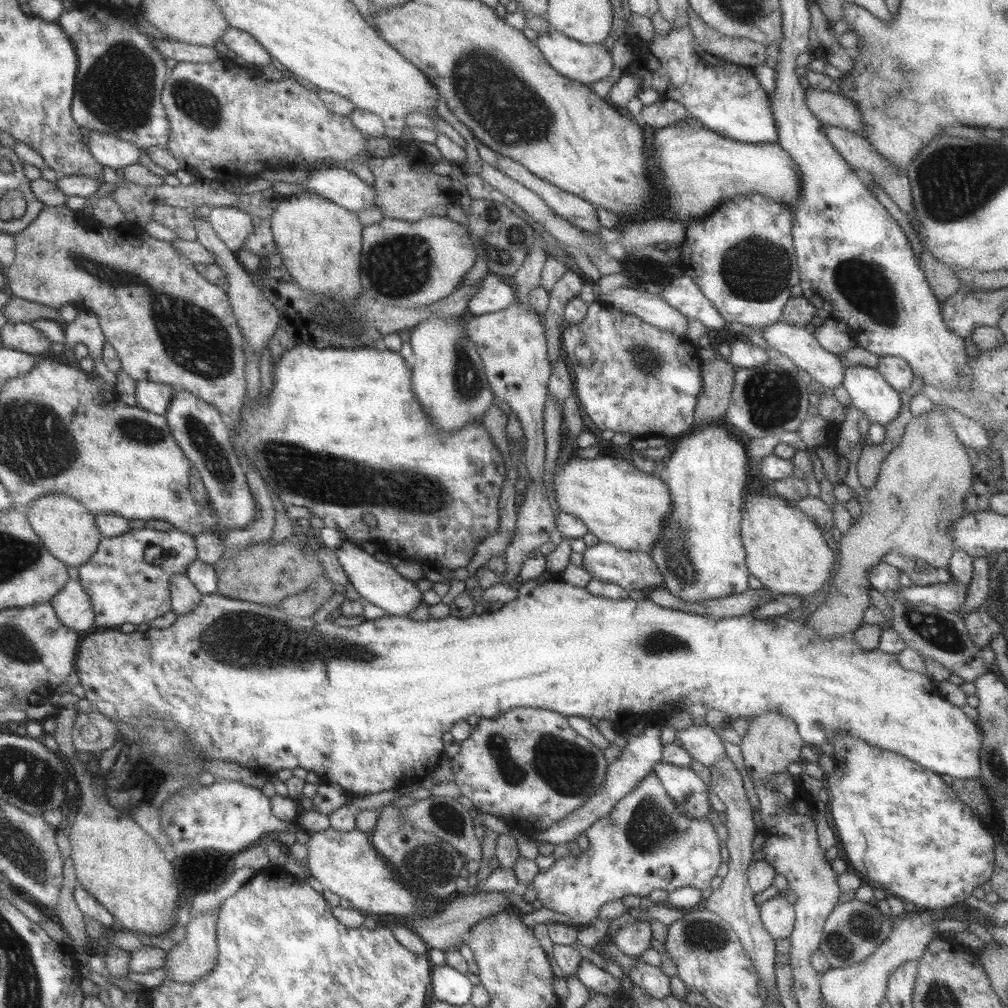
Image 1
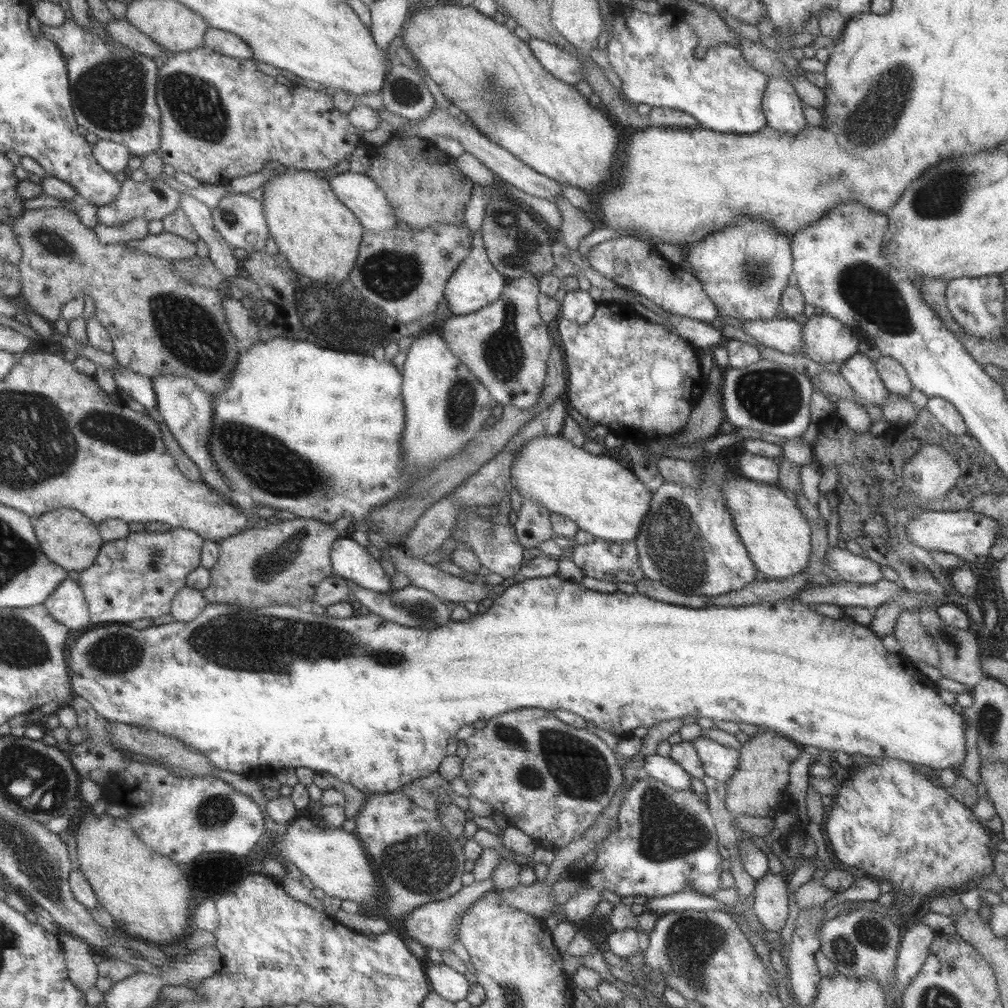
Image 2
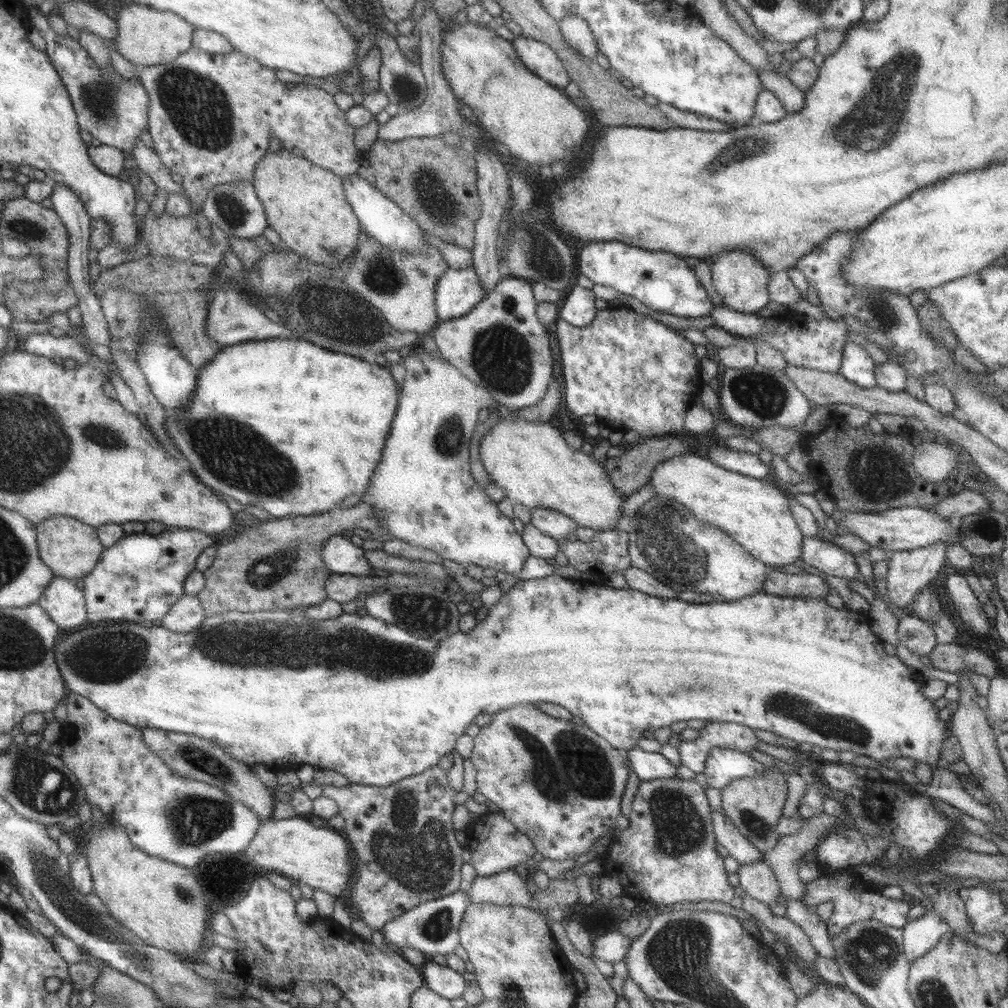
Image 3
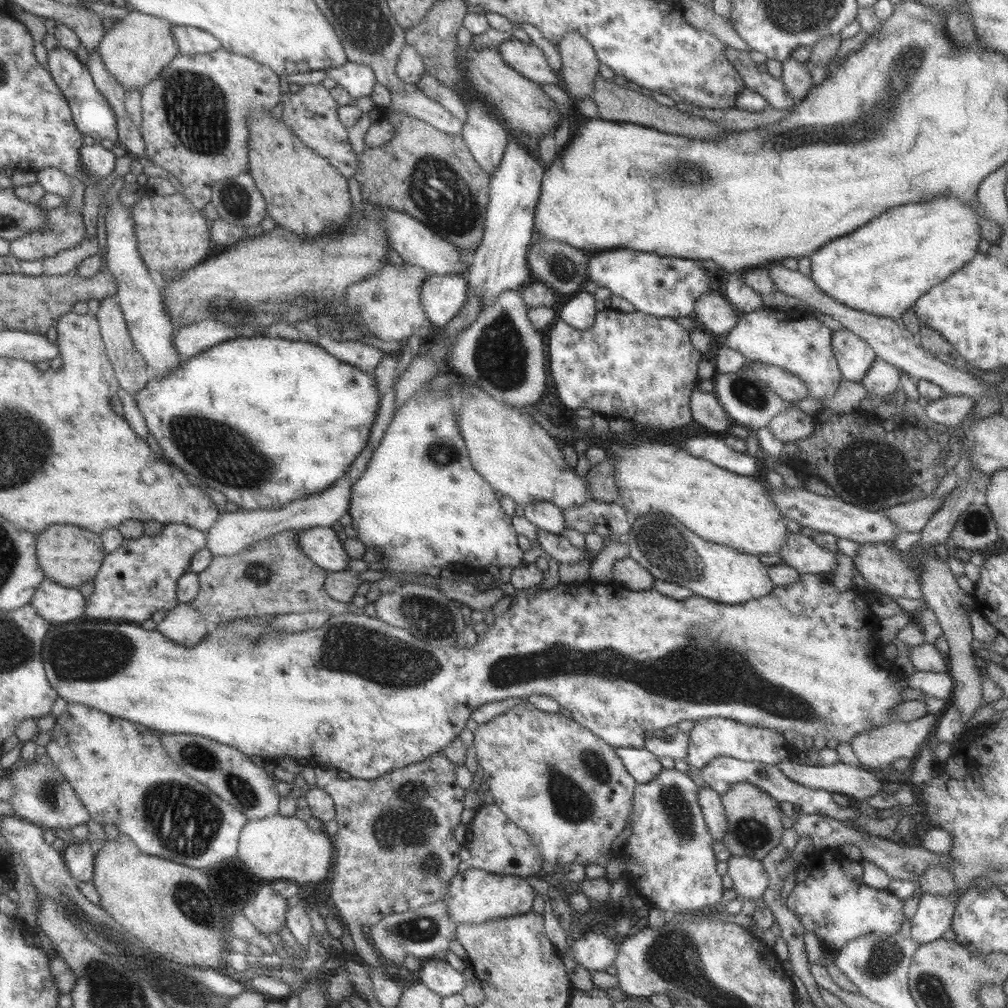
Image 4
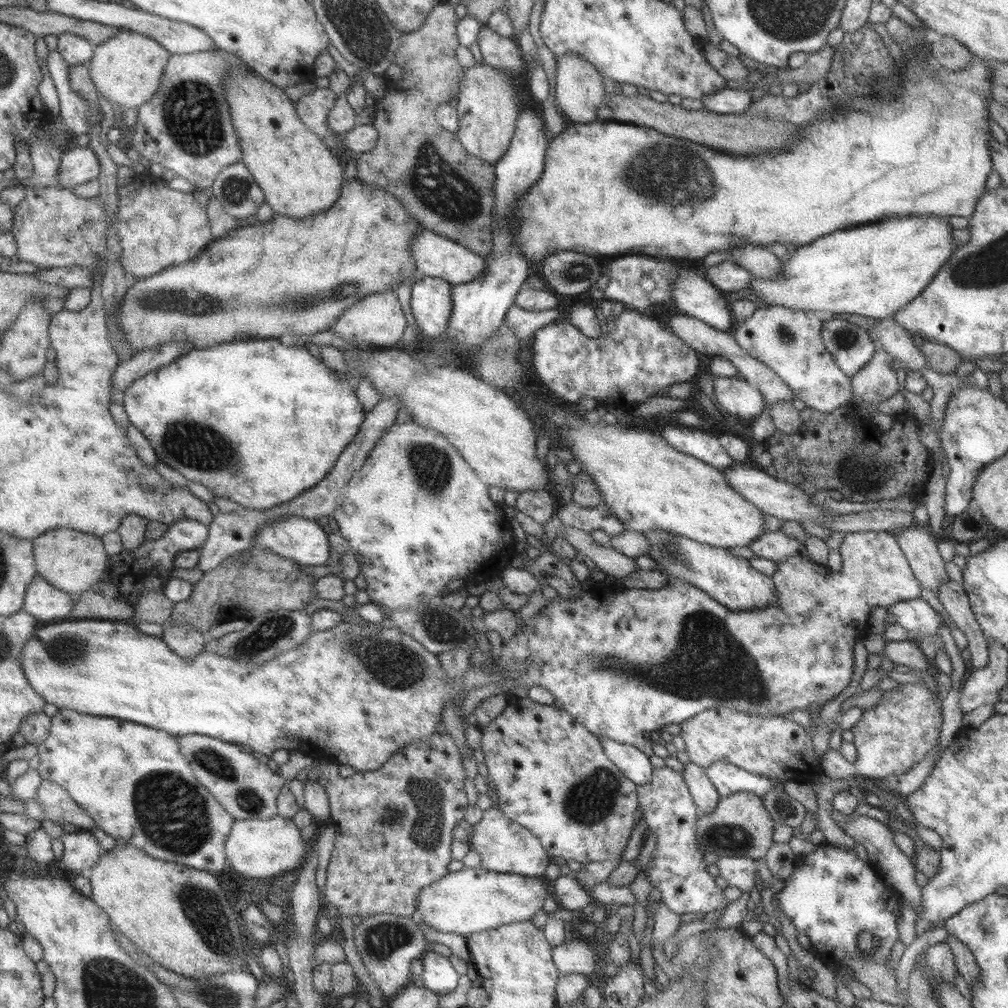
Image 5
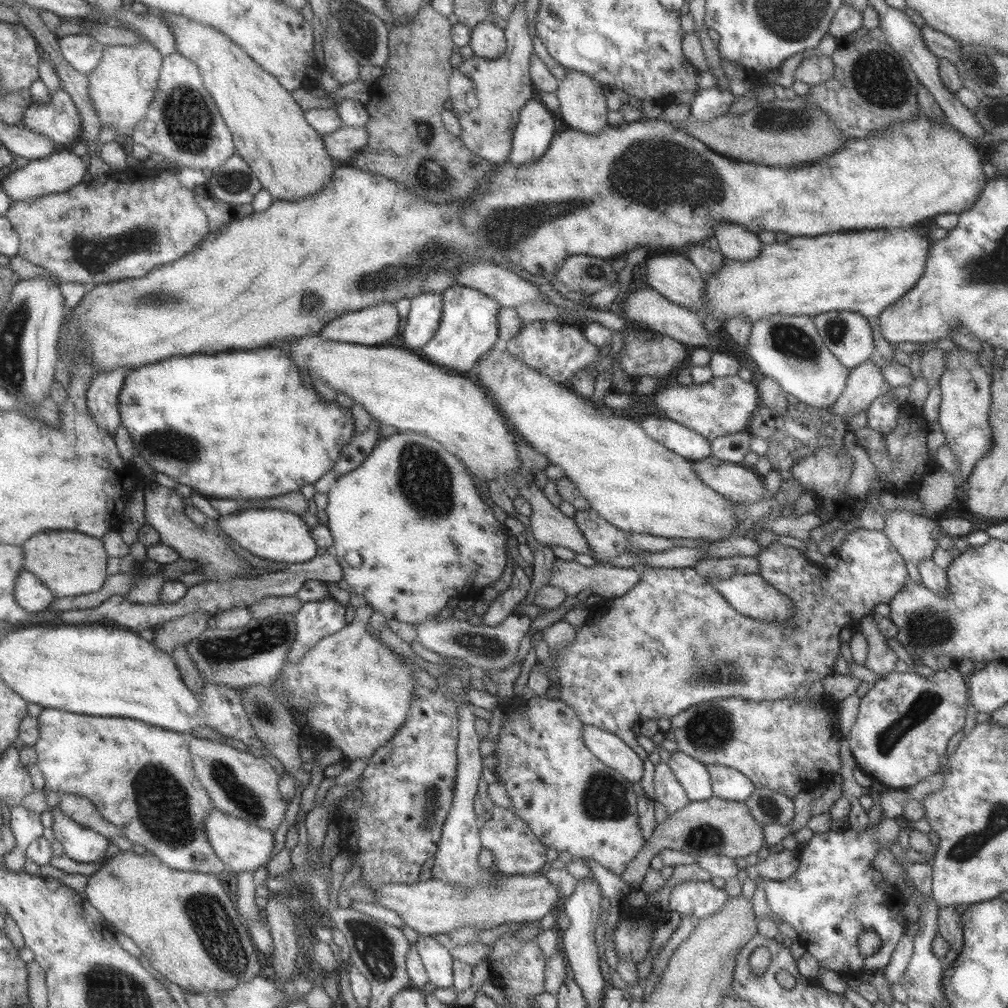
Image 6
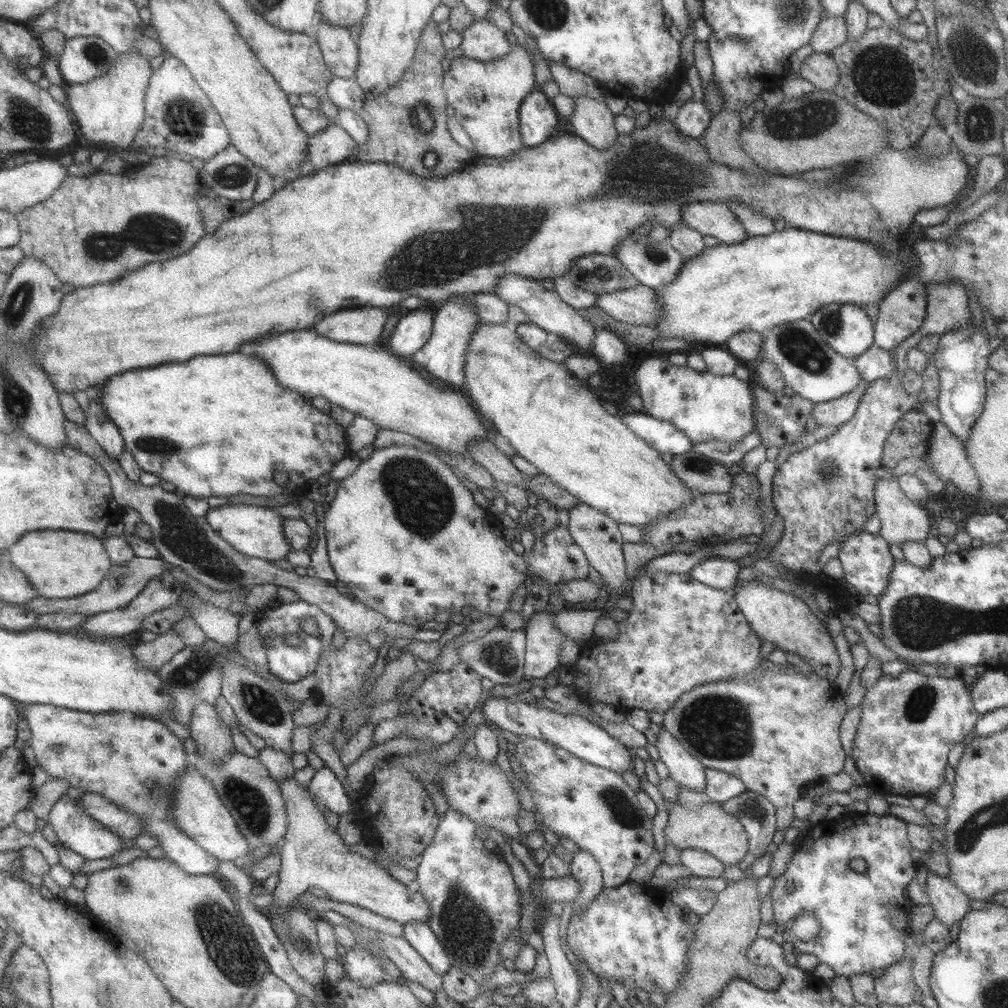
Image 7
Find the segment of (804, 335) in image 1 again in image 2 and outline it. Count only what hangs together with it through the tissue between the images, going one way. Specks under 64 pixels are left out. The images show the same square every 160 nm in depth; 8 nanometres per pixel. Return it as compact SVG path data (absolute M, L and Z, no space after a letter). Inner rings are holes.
M773 317L769 320L741 321L741 328L758 343L787 354L801 353L801 321Z

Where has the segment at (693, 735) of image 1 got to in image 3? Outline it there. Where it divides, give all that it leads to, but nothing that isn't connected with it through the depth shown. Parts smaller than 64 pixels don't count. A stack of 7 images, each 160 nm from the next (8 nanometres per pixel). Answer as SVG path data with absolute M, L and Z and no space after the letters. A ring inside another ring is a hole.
M717 747L709 751L702 773L709 787L721 790L734 778L766 774L766 766L749 754Z

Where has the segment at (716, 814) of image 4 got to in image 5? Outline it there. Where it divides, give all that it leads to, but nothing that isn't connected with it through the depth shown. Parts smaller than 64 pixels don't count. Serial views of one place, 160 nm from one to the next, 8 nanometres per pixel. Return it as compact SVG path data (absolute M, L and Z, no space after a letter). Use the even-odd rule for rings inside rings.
M689 761L684 764L681 776L687 784L692 801L699 810L699 815L711 812L715 808L719 796L707 778L704 768Z

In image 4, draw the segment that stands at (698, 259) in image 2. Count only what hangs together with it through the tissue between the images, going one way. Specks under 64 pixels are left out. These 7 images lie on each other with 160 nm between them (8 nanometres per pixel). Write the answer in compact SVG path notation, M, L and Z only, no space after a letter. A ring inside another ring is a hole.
M730 273L726 280L720 282L721 292L736 312L743 314L763 308L760 293L744 284L738 273Z

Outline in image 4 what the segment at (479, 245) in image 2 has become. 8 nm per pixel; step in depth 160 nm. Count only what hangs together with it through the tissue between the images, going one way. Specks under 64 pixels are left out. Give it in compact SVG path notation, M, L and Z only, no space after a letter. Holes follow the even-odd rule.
M429 274L418 294L421 309L433 327L445 326L461 310L466 298L466 278L461 274Z

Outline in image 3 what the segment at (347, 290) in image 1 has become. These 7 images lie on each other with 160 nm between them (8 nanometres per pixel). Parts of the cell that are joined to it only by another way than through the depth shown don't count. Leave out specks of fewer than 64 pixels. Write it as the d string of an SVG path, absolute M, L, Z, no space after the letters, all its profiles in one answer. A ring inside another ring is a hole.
M279 149L276 152L268 150L260 159L255 164L251 183L264 208L267 224L278 234L280 244L307 261L326 267L337 266L345 257L353 254L357 236L362 228L345 198L341 178L287 149Z

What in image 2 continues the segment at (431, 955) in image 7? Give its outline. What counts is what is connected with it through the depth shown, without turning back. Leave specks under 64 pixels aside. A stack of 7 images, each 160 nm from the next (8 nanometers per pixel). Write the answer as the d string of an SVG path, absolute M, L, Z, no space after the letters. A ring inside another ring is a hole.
M441 962L438 964L426 963L424 969L431 990L448 1002L466 999L471 984L467 982L463 974L453 970L450 966Z

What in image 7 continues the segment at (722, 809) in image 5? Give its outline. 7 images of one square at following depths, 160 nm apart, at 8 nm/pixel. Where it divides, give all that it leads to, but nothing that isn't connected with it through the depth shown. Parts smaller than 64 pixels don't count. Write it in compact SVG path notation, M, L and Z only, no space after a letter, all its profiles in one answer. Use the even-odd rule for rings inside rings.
M709 801L697 808L683 808L677 802L671 804L664 837L665 842L671 842L678 851L684 848L704 850L724 866L737 865L747 850L747 835L742 824L728 812L723 812L718 803Z

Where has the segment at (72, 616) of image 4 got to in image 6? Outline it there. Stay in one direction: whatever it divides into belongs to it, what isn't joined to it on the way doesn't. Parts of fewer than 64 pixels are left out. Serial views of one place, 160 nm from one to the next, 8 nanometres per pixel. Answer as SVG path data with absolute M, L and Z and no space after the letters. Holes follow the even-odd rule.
M24 569L17 574L13 596L22 609L40 612L55 599L52 594L33 574Z

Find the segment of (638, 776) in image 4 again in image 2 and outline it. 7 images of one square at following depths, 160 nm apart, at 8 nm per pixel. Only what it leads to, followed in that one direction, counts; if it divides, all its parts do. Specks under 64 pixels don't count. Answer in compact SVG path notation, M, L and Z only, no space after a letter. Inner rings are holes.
M657 753L643 757L642 775L654 778L673 790L690 790L691 776L672 758Z

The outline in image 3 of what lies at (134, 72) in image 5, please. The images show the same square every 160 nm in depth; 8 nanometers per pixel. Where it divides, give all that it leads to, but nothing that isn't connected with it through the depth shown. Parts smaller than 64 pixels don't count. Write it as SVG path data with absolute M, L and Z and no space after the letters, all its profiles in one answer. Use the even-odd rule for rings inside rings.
M133 3L127 8L119 8L114 21L117 36L109 44L137 69L166 64L192 48L191 34L196 28L172 12L159 12Z

